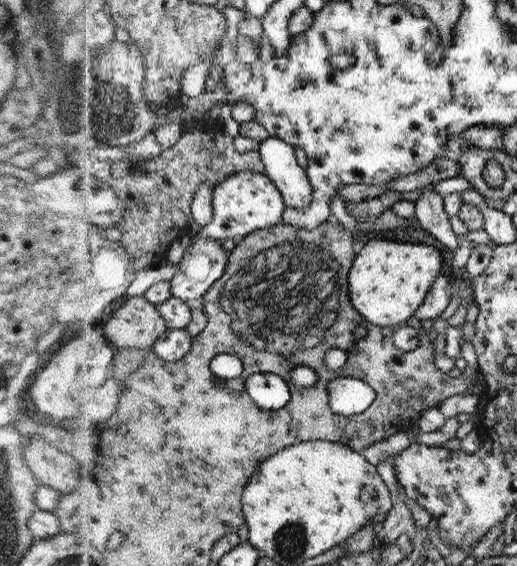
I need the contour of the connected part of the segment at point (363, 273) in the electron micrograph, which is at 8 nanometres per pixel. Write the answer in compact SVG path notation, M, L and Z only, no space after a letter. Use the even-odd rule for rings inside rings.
M371 239L357 254L349 271L349 296L357 312L370 324L382 329L396 329L414 317L439 272L441 254L433 246Z

